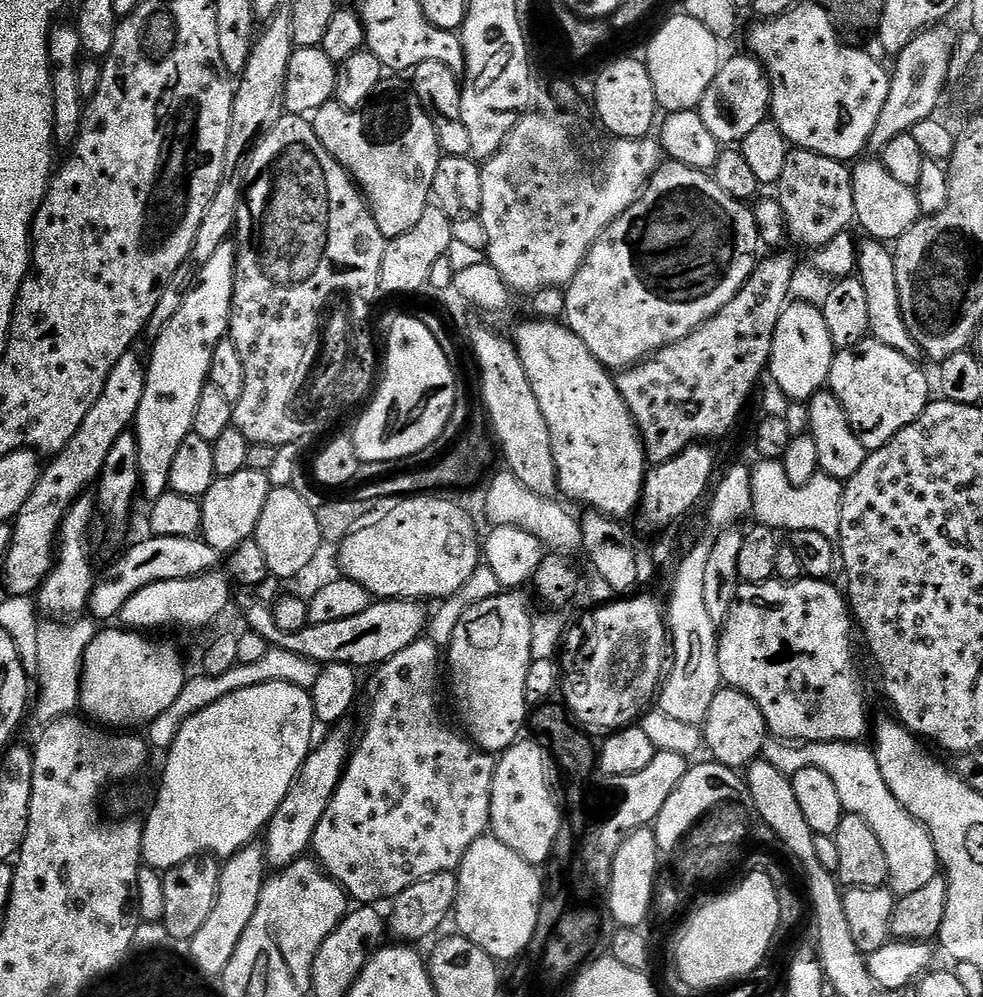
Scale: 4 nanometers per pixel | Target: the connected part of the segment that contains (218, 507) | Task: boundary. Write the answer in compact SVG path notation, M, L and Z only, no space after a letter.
M245 468L238 474L221 476L210 486L210 490L200 500L202 506L202 538L214 550L222 554L236 551L242 542L253 539L256 535L258 518L262 518L262 506L266 506L266 498L270 491L267 472L255 472Z

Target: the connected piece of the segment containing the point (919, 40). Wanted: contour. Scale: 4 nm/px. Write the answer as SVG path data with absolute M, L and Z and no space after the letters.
M929 26L917 34L895 57L896 69L890 72L890 90L886 94L886 106L882 106L882 114L878 114L878 122L874 122L874 130L868 139L868 148L880 154L886 146L890 146L890 138L898 138L911 132L918 122L936 116L936 107L940 104L940 95L945 95L950 84L948 71L952 68L952 47L956 40L948 26Z

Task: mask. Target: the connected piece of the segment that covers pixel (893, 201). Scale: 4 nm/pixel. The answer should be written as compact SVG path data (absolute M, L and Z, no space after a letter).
M861 159L852 168L855 223L861 224L868 231L865 233L871 239L895 242L902 234L906 234L906 230L910 230L910 226L914 226L922 215L918 206L916 189L902 186L902 182L897 182L890 174L890 170L886 170L886 166L879 159L863 160Z

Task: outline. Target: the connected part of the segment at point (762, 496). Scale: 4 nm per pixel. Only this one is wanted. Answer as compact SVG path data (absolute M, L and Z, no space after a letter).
M757 459L752 469L752 510L759 523L765 528L783 530L788 534L798 530L818 530L818 534L826 534L833 542L840 539L840 523L842 522L842 494L844 484L833 476L817 474L810 478L804 486L790 484L781 461Z

